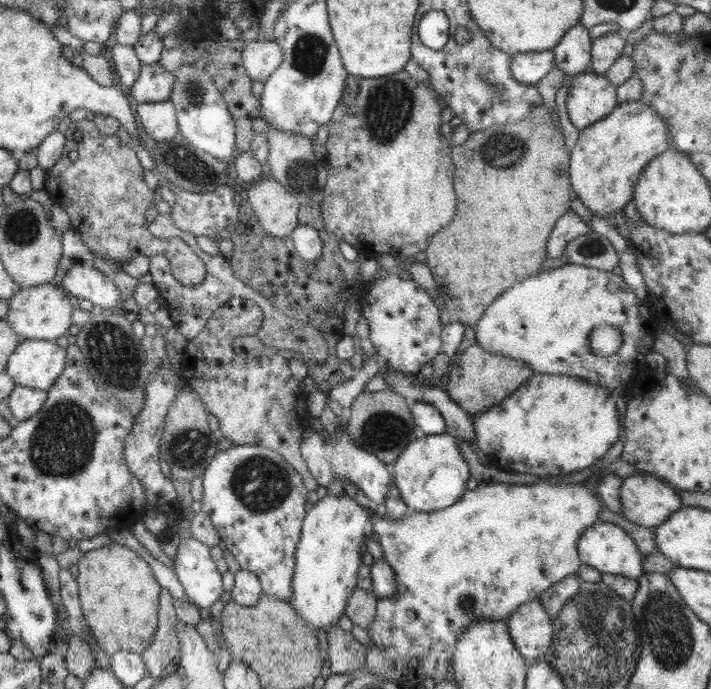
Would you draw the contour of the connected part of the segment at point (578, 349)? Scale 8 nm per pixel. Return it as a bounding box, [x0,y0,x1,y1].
[475,262,654,391]

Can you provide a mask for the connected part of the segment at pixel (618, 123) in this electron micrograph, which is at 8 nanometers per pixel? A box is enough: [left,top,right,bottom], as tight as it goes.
[569,100,672,221]

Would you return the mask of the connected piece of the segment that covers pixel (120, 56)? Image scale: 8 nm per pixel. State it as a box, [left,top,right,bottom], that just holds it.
[108,41,141,91]

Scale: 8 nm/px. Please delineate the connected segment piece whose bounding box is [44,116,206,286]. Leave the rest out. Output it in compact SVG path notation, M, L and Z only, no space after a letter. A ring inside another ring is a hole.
M90 116L81 122L72 121L66 129L65 136L63 154L56 165L46 171L44 188L49 194L52 194L54 202L67 210L71 221L71 230L80 236L80 240L102 258L116 263L128 262L138 254L144 254L149 258L163 254L170 260L175 279L181 281L182 286L200 284L206 278L206 269L203 260L195 251L181 239L156 239L148 231L149 222L144 213L148 208L156 206L155 191L144 182L143 172L145 170L142 168L133 146L123 143L121 137L117 135L100 132ZM76 131L82 131L84 134L80 142L74 139Z

